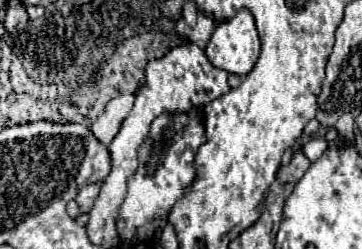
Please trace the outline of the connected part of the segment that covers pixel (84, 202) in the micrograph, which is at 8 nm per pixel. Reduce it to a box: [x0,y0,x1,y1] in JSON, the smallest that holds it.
[76,184,100,212]

